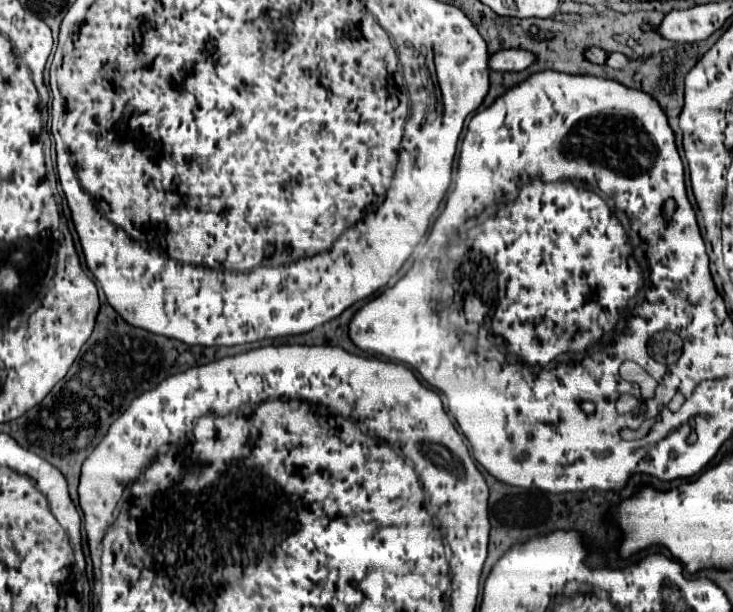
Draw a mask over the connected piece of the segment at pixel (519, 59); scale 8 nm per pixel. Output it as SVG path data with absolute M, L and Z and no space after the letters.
M500 49L490 55L488 69L490 71L524 71L530 63L534 63L534 55L524 49Z

